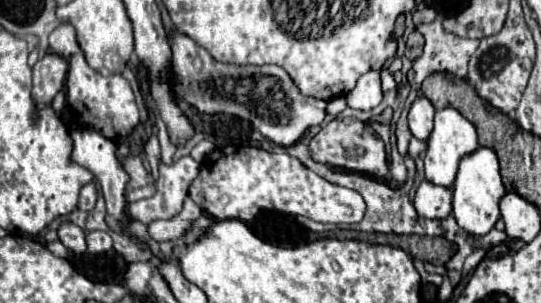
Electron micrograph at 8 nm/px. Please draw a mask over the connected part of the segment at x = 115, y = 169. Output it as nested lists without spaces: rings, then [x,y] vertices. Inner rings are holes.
[[[82,128],[72,130],[70,136],[72,136],[72,142],[74,142],[70,160],[84,166],[86,170],[90,170],[98,178],[98,182],[102,184],[102,192],[104,192],[104,200],[106,200],[106,208],[108,208],[108,218],[106,220],[108,220],[112,230],[122,232],[124,220],[128,220],[128,216],[124,214],[124,206],[126,206],[126,198],[124,198],[126,190],[124,188],[126,188],[126,182],[128,182],[128,174],[124,172],[122,162],[116,156],[116,144],[106,140],[98,132],[90,132],[90,130],[82,130]]]

